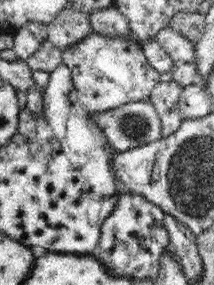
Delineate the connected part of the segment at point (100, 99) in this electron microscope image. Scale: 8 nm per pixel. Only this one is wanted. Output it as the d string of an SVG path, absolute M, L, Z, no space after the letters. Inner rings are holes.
M93 33L62 52L69 67L79 102L90 112L99 112L123 104L148 100L151 89L160 82L160 74L149 64L141 47L131 41L111 39Z

